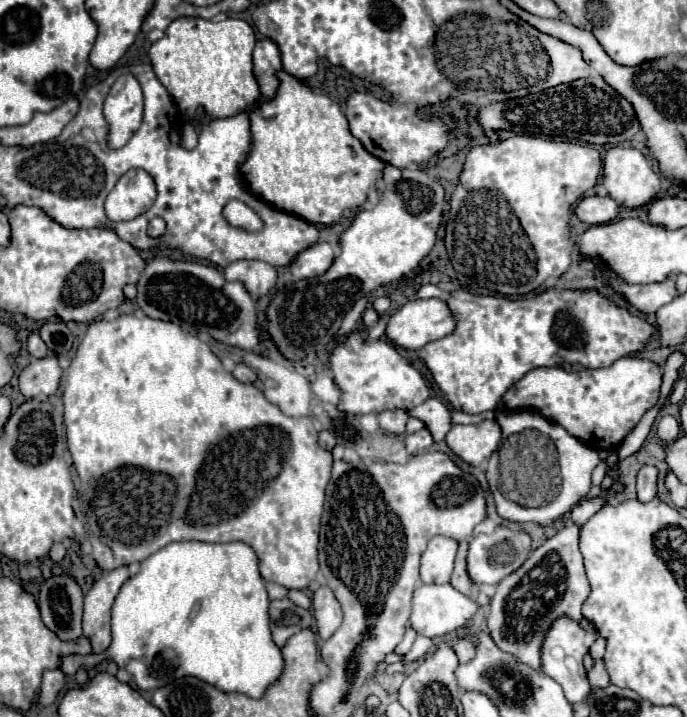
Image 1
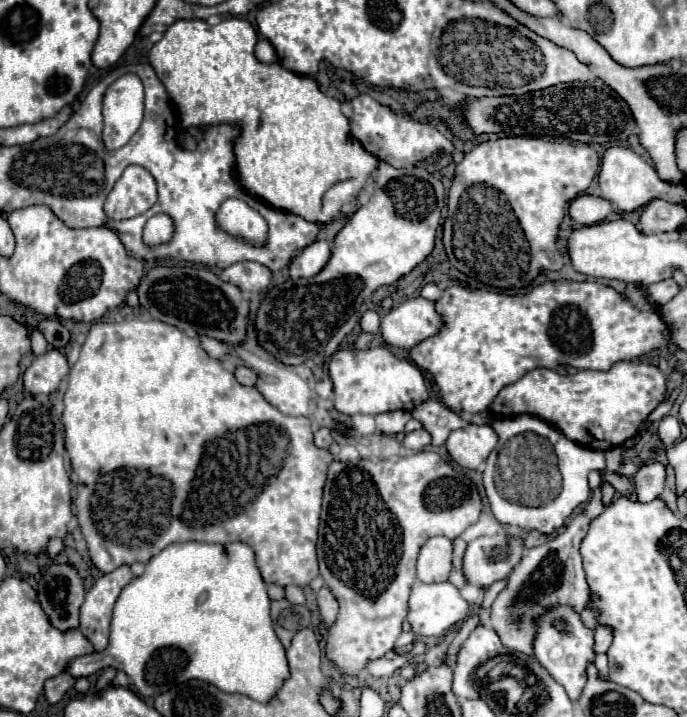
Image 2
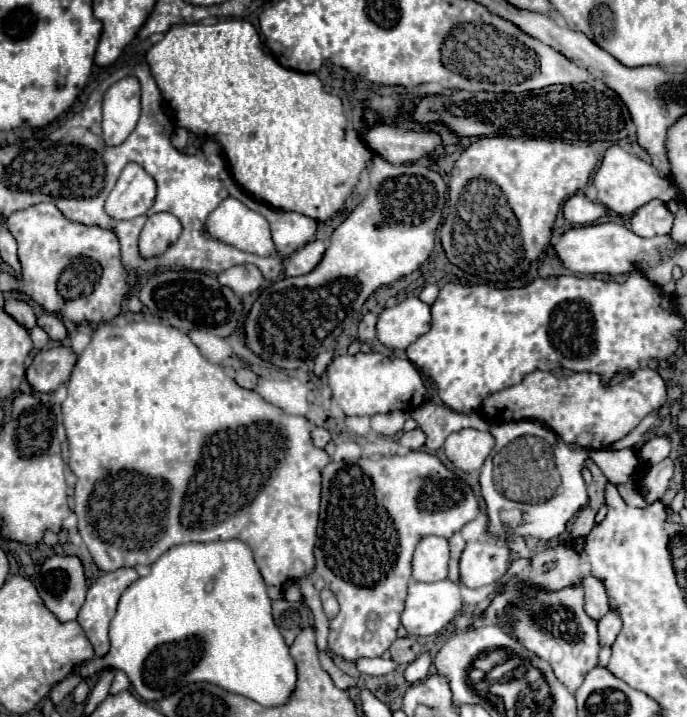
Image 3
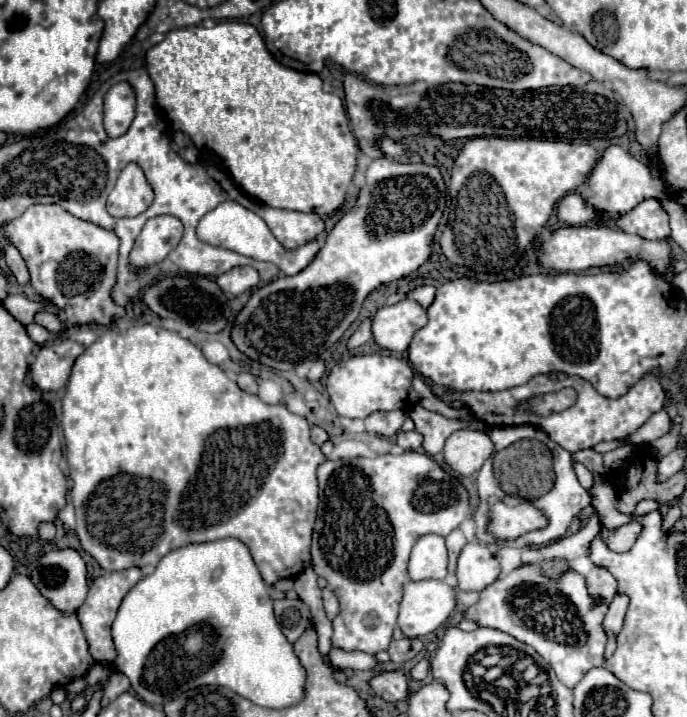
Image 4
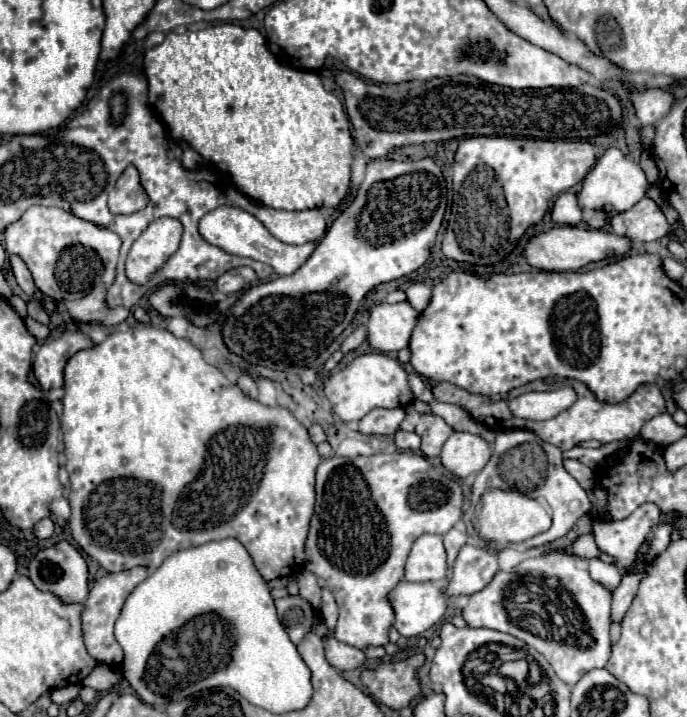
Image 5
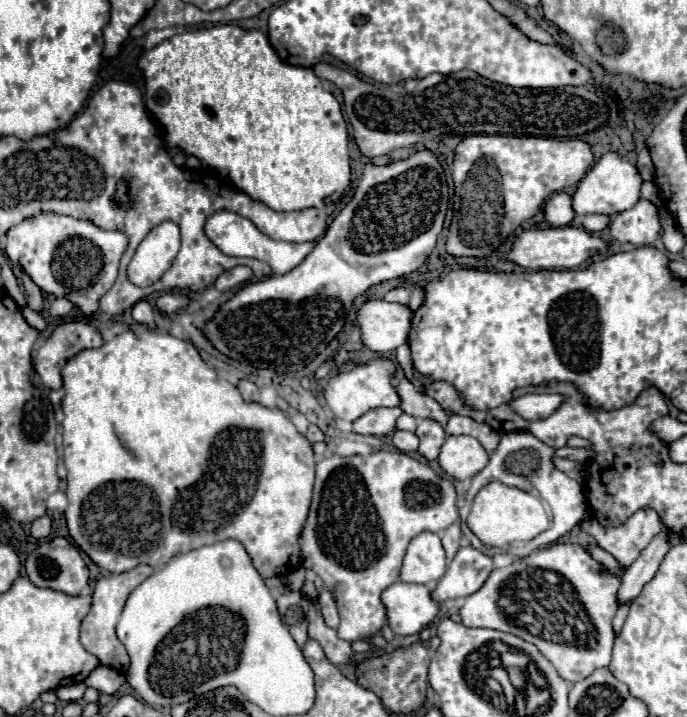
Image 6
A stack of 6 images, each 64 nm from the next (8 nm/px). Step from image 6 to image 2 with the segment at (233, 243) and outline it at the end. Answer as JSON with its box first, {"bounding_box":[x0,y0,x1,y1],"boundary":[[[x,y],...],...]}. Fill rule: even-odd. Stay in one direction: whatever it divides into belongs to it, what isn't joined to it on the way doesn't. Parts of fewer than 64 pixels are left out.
{"bounding_box":[218,198,332,278],"boundary":[[[228,198],[220,206],[218,224],[224,232],[232,232],[232,236],[240,236],[252,244],[264,244],[268,232],[266,220],[238,198]],[[318,240],[316,244],[310,244],[308,248],[304,248],[304,252],[300,252],[292,264],[290,264],[290,276],[292,278],[308,278],[308,276],[316,276],[326,262],[330,260],[332,254],[332,246],[328,242]]]}

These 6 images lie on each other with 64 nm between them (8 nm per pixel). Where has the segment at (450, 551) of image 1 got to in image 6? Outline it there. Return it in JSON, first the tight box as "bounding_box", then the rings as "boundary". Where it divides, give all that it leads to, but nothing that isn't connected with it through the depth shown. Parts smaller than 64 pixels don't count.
{"bounding_box":[400,532,446,584],"boundary":[[[422,532],[416,536],[406,552],[400,578],[414,584],[434,584],[446,572],[446,554],[438,534]]]}

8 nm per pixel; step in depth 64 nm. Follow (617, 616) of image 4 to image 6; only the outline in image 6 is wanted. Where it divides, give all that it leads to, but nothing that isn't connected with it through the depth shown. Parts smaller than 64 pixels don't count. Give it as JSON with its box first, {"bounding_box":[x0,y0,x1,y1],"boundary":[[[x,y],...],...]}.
{"bounding_box":[616,530,670,606],"boundary":[[[662,530],[662,532],[656,534],[656,536],[652,538],[652,542],[640,552],[640,556],[634,560],[634,564],[622,574],[622,578],[620,578],[620,588],[618,588],[618,596],[616,596],[618,606],[632,602],[632,600],[640,594],[642,586],[644,586],[648,580],[652,580],[652,576],[656,574],[656,570],[658,570],[658,566],[660,566],[660,560],[666,556],[668,548],[670,548],[668,534],[666,534],[666,530]]]}

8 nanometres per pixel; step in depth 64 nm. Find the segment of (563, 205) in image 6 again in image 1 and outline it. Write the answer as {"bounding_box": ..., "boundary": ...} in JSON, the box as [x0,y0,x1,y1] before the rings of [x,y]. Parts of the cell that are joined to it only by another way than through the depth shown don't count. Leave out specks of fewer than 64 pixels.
{"bounding_box":[576,196,618,226],"boundary":[[[588,196],[580,200],[576,216],[590,226],[608,224],[618,216],[618,204],[610,196]]]}

